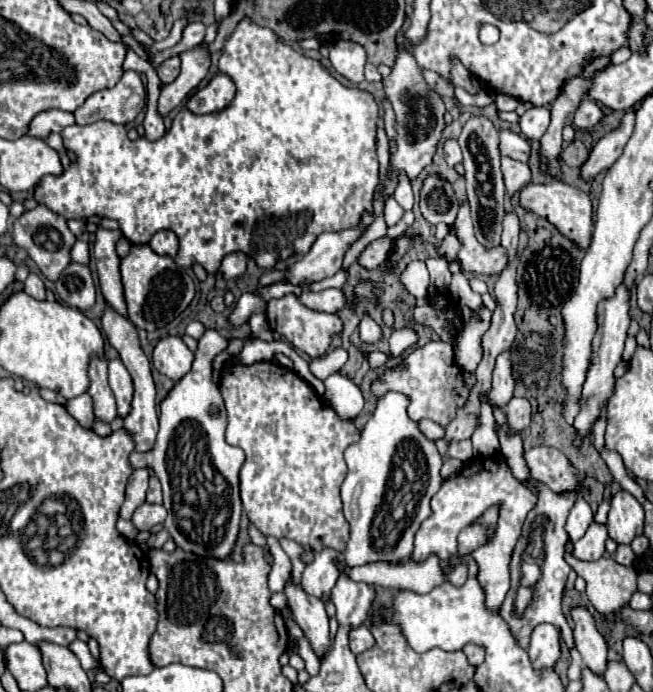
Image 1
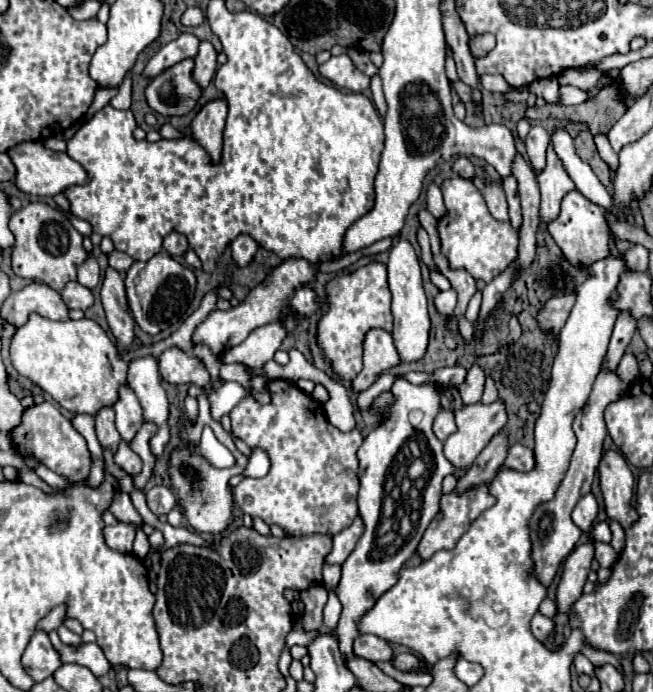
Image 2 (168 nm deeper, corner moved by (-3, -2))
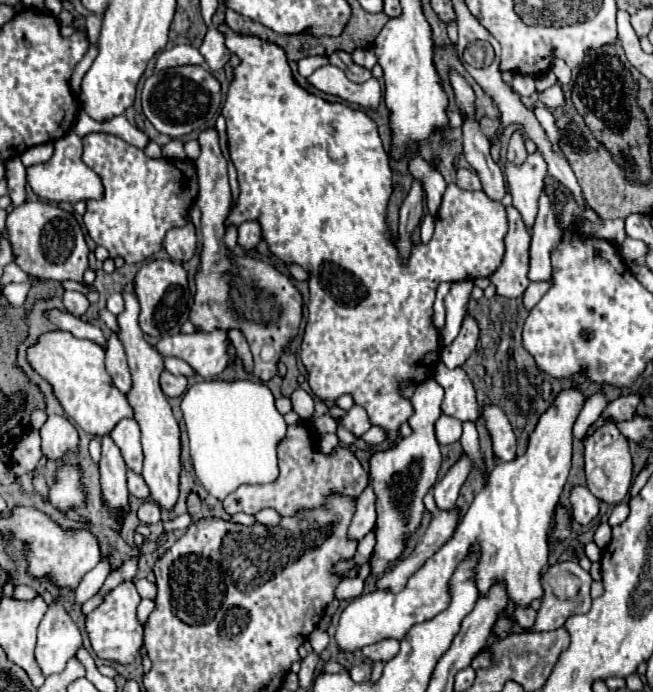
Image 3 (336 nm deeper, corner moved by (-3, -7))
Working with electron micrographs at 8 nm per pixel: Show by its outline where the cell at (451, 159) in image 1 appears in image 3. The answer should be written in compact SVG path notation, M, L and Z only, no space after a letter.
M458 168L458 172L456 172L456 184L462 190L482 190L478 174L474 170L468 170L468 168Z

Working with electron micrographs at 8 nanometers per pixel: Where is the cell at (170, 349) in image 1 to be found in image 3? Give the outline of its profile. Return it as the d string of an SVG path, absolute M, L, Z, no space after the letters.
M168 370L162 372L160 376L160 386L166 396L182 396L186 390L186 378L184 376L174 376Z

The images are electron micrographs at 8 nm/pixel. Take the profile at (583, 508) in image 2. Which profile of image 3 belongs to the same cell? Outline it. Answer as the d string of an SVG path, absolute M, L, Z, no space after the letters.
M574 486L570 502L572 502L572 518L578 524L586 526L592 522L592 518L598 516L598 498L588 488Z

